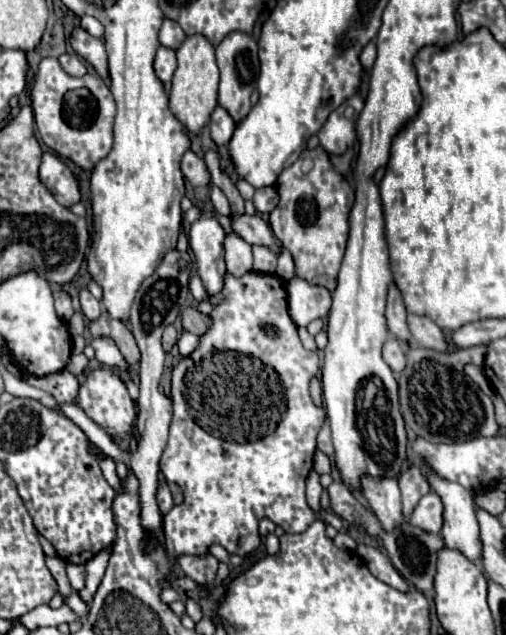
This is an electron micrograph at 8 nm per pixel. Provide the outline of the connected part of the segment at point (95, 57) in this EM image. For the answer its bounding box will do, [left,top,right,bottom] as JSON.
[69,27,107,79]

